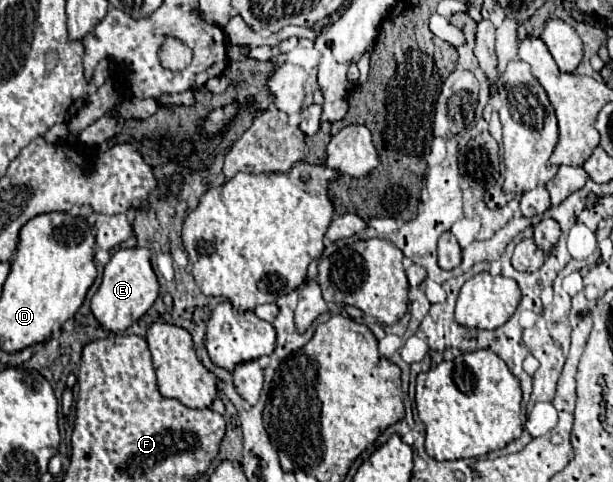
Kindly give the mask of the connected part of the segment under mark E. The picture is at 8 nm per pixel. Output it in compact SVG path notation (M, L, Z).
M134 247L134 249L120 249L116 251L108 265L104 267L102 275L102 285L92 297L92 313L98 319L98 323L112 331L112 333L122 333L126 331L134 321L138 321L156 301L160 293L160 285L156 279L156 273L152 271L150 263L150 249L144 247Z

